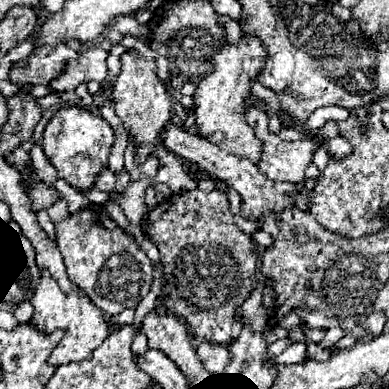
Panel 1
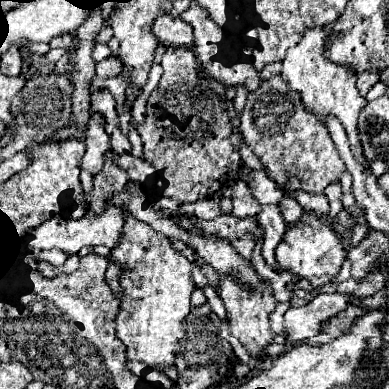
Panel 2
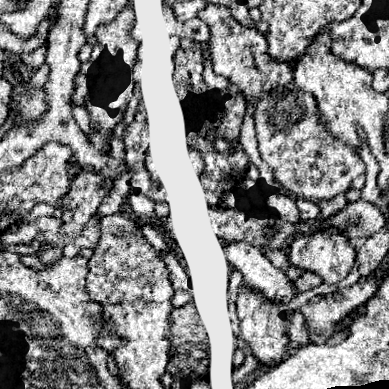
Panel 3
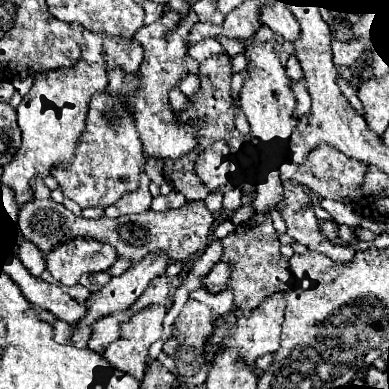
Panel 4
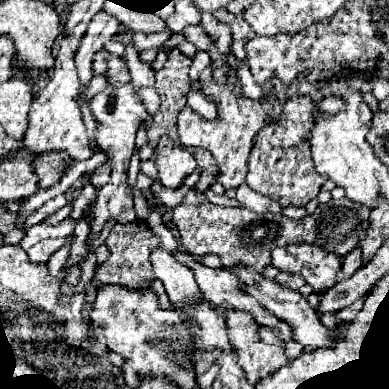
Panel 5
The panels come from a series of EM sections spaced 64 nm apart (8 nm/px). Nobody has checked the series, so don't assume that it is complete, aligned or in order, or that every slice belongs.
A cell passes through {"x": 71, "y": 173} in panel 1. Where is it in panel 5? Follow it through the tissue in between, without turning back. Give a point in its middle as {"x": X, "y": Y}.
{"x": 318, "y": 265}

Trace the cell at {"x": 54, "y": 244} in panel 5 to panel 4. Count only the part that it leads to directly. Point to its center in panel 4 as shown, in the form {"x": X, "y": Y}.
{"x": 297, "y": 216}

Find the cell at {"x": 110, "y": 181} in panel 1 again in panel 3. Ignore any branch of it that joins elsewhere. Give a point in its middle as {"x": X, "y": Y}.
{"x": 309, "y": 211}

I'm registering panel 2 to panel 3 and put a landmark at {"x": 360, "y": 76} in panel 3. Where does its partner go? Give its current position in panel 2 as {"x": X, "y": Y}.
{"x": 343, "y": 78}

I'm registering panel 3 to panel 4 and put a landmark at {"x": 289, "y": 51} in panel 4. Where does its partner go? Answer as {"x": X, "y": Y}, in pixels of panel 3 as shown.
{"x": 84, "y": 53}

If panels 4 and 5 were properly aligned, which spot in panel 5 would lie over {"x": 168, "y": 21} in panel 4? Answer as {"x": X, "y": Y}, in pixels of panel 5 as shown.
{"x": 220, "y": 21}

